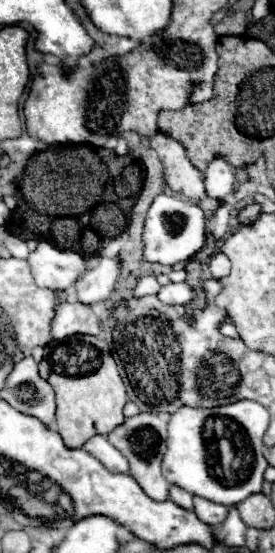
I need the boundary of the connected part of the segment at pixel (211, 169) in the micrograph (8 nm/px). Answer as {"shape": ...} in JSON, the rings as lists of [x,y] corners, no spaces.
{"shape":[[[214,158],[208,164],[204,176],[206,176],[206,192],[210,198],[222,200],[234,192],[236,176],[234,176],[234,170],[230,168],[230,164],[226,160]]]}

